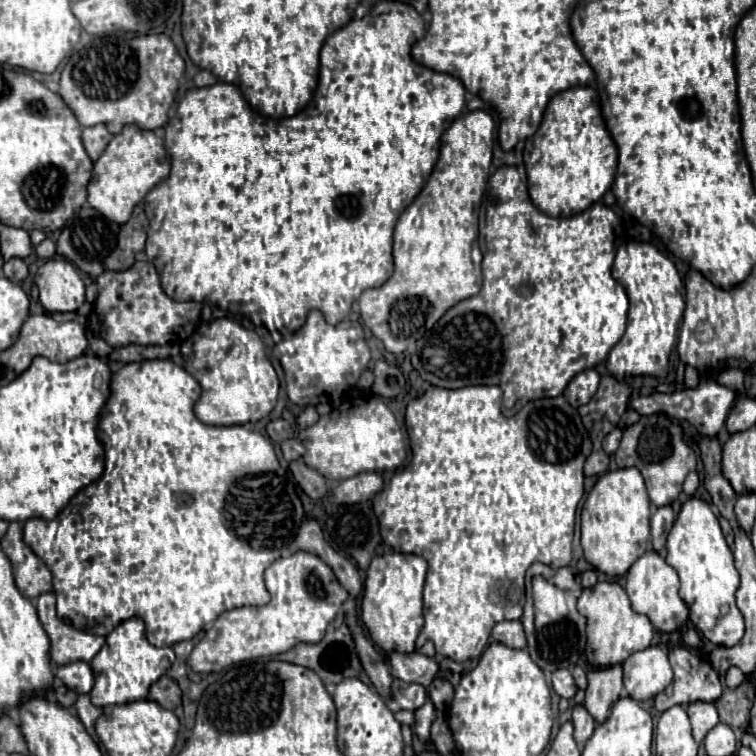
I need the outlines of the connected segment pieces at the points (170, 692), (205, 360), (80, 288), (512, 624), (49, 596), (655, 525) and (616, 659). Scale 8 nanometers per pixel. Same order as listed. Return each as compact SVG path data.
M162 675L148 693L148 699L158 701L162 707L166 709L174 709L176 705L182 703L182 691L178 687L178 683L170 677L170 675Z
M216 319L216 321L204 323L200 327L200 335L192 343L192 355L194 355L194 359L198 359L198 361L194 361L194 367L198 371L198 379L202 385L202 395L194 405L194 413L202 423L206 423L206 425L242 425L242 423L256 423L270 415L270 411L274 409L276 399L278 399L280 381L278 381L278 375L274 371L272 363L266 357L262 339L254 331L244 329L242 325L238 325L230 319Z
M52 259L44 263L34 281L40 289L40 303L46 311L74 313L84 303L84 283L66 259Z
M502 621L496 623L492 629L492 637L494 641L512 647L512 649L524 649L526 647L526 635L524 635L524 627L520 621Z
M44 593L36 601L36 611L44 631L50 637L50 659L56 665L74 661L90 661L104 645L104 637L66 625L56 615L54 593Z
M664 505L664 507L656 507L652 511L652 545L656 551L664 551L666 545L666 537L672 529L674 523L674 509L672 505Z
M600 581L594 587L584 589L578 599L578 611L588 619L586 659L592 667L608 667L614 663L622 663L626 657L646 649L652 643L654 627L650 619L632 609L626 591L618 583Z

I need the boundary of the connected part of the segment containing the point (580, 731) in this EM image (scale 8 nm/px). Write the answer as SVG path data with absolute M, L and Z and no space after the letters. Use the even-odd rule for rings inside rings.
M576 705L572 709L572 723L574 723L574 739L582 745L588 741L588 737L594 731L596 721L590 717L590 713L586 711L584 705Z

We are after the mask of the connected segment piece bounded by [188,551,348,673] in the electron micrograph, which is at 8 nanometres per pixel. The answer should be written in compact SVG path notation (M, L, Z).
M298 551L274 561L266 573L270 603L262 607L238 607L224 611L188 657L188 665L198 673L212 673L256 657L278 655L296 643L318 643L332 623L348 593L334 577L332 569L316 555Z

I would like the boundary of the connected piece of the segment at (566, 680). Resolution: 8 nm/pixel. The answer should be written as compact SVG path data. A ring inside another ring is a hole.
M558 669L552 673L552 687L564 699L572 699L576 693L576 683L568 669Z

